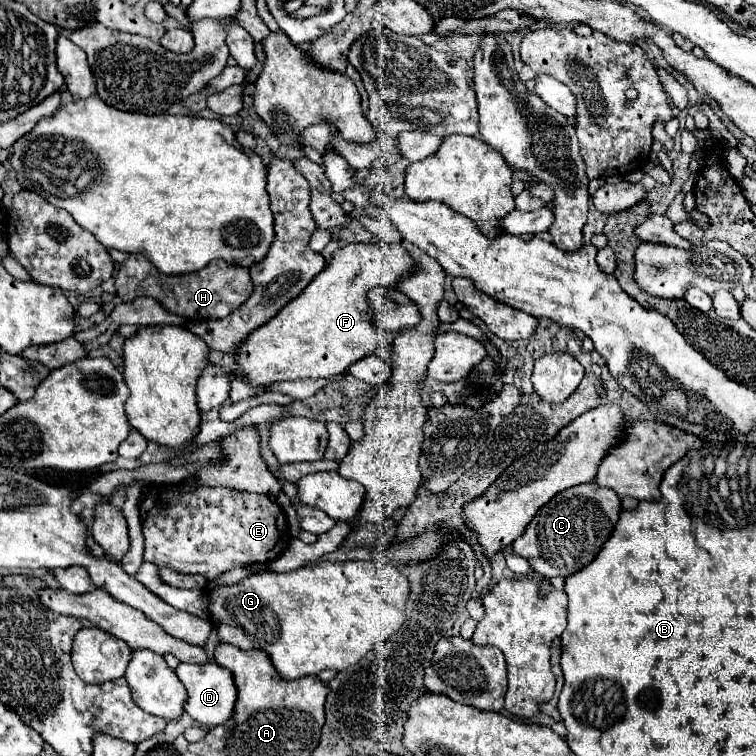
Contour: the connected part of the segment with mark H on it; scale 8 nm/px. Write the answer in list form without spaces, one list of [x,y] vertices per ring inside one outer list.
[[[129,255],[129,259],[117,271],[117,295],[121,301],[133,301],[135,297],[153,297],[169,313],[181,315],[185,319],[223,319],[239,309],[253,291],[253,281],[247,267],[231,265],[227,261],[211,261],[211,265],[185,275],[163,275],[155,269],[151,261],[143,255]]]

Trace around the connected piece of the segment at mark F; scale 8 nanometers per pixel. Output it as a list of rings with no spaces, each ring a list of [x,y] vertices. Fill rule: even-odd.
[[[347,245],[335,253],[335,257],[327,263],[323,273],[311,281],[307,289],[293,301],[289,301],[273,319],[269,319],[263,327],[257,327],[249,333],[235,353],[237,367],[241,377],[253,387],[269,387],[275,381],[291,381],[291,379],[319,379],[333,377],[345,373],[349,365],[363,359],[365,355],[379,349],[383,343],[381,333],[371,325],[371,309],[367,309],[367,289],[375,285],[383,285],[387,289],[395,289],[397,281],[407,273],[415,271],[415,261],[409,253],[399,245]]]

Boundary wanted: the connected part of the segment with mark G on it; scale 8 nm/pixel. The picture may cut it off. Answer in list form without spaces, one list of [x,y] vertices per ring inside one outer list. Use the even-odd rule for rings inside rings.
[[[345,561],[345,563],[321,563],[315,567],[299,567],[295,571],[289,573],[259,573],[259,575],[251,575],[241,579],[239,583],[231,585],[231,587],[217,587],[213,591],[209,591],[211,595],[211,621],[213,625],[219,627],[219,641],[221,643],[233,643],[239,649],[263,649],[265,653],[269,653],[275,669],[279,671],[279,675],[283,679],[299,679],[305,675],[315,675],[323,669],[347,669],[351,665],[357,665],[373,647],[377,647],[379,643],[387,641],[393,633],[397,633],[397,629],[403,625],[405,621],[405,603],[409,599],[409,581],[405,575],[399,573],[397,567],[393,567],[391,563],[381,563],[381,561]]]

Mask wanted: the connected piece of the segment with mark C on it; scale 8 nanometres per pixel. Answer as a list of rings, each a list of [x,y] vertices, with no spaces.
[[[595,483],[569,487],[557,493],[547,505],[537,511],[525,533],[515,539],[513,553],[525,557],[531,567],[543,577],[565,579],[595,559],[603,543],[609,539],[615,523],[619,521],[619,511],[621,501],[611,489],[599,487]]]

